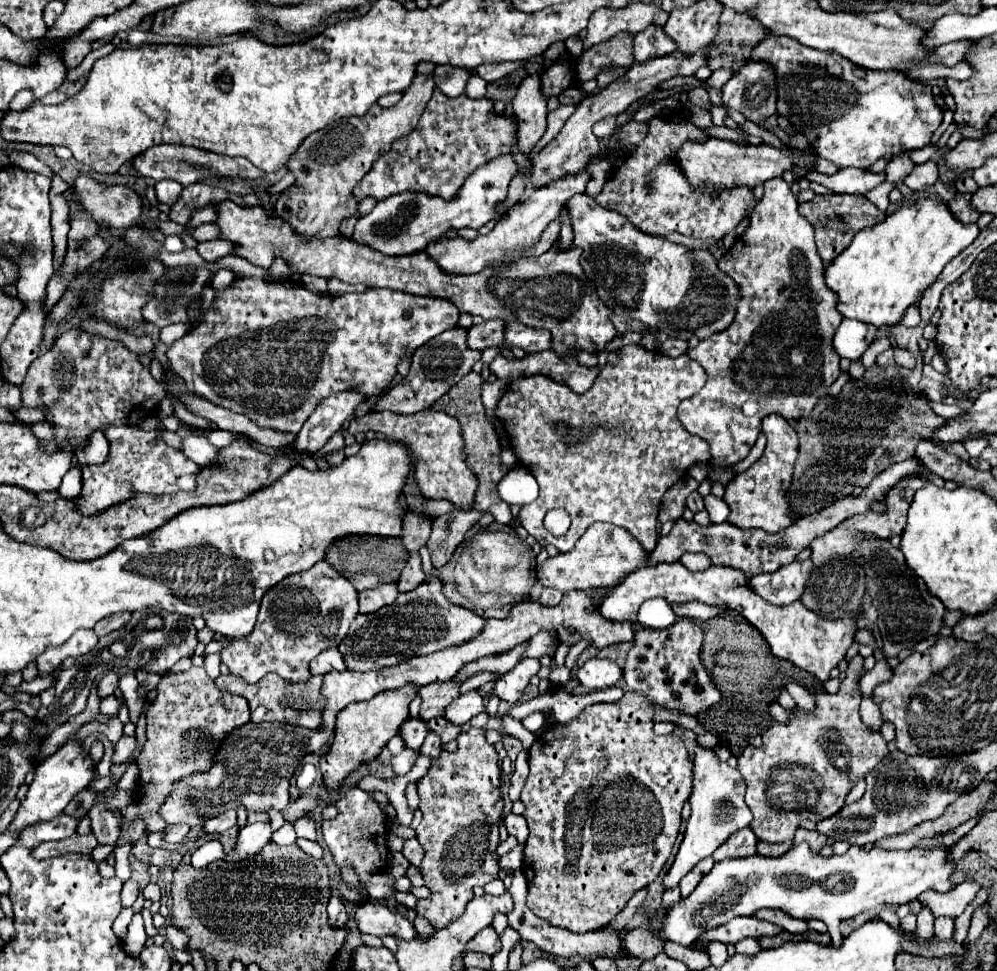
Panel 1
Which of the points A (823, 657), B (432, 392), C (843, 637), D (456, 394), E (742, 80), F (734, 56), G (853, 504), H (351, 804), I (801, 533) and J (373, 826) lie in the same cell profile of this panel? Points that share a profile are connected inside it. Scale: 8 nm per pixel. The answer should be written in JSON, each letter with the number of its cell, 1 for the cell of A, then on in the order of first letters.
{"A":1,"B":2,"C":1,"D":3,"E":4,"F":5,"G":6,"H":7,"I":6,"J":7}

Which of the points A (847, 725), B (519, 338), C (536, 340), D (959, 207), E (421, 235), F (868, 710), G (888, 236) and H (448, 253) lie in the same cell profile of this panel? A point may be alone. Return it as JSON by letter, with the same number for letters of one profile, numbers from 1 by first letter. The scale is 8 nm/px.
{"A":1,"B":2,"C":2,"D":3,"E":4,"F":5,"G":6,"H":7}

